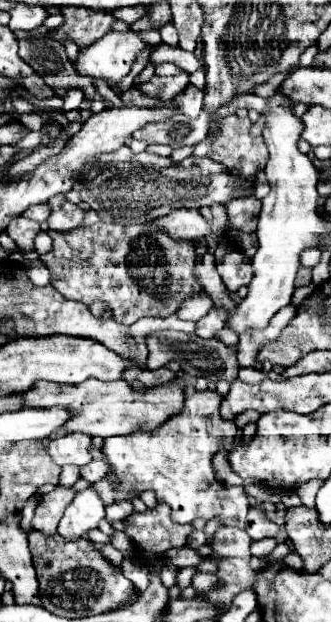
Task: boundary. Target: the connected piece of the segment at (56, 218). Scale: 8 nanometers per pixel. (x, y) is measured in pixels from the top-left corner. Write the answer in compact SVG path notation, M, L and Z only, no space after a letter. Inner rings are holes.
M65 194L53 196L47 204L51 206L51 216L49 216L49 220L47 220L47 224L49 224L51 230L69 232L71 228L83 226L85 210L79 208L77 204L71 204L71 202L65 198Z

